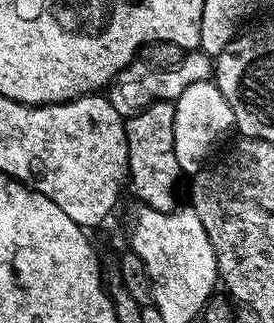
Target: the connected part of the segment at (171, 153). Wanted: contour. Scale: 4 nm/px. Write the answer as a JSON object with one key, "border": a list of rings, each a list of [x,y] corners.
{"border":[[[155,101],[149,103],[143,110],[138,110],[132,118],[126,119],[127,151],[129,164],[127,176],[129,190],[140,199],[142,205],[158,210],[174,210],[175,193],[179,190],[181,171],[177,164],[173,124],[175,123],[174,101]]]}

